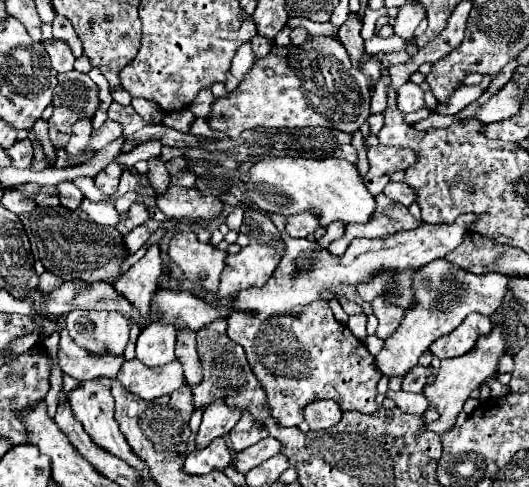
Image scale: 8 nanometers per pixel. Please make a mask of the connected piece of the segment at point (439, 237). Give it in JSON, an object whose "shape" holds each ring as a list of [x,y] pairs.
{"shape":[[[463,214],[453,224],[423,224],[423,228],[415,228],[411,232],[401,232],[401,234],[393,234],[387,238],[375,238],[375,240],[355,238],[341,258],[331,256],[329,250],[319,248],[317,242],[285,236],[283,240],[287,246],[285,256],[279,262],[273,276],[269,278],[269,282],[263,288],[251,288],[243,292],[243,296],[237,296],[233,304],[237,310],[255,312],[257,316],[263,316],[267,320],[275,314],[285,314],[297,306],[311,304],[311,300],[321,298],[323,290],[337,292],[345,286],[357,286],[359,282],[367,282],[369,276],[373,276],[377,270],[405,270],[407,266],[409,268],[425,266],[437,258],[443,258],[447,250],[449,252],[455,250],[463,242],[463,238],[471,232],[471,226],[475,224],[475,220],[479,220],[479,216]]]}

